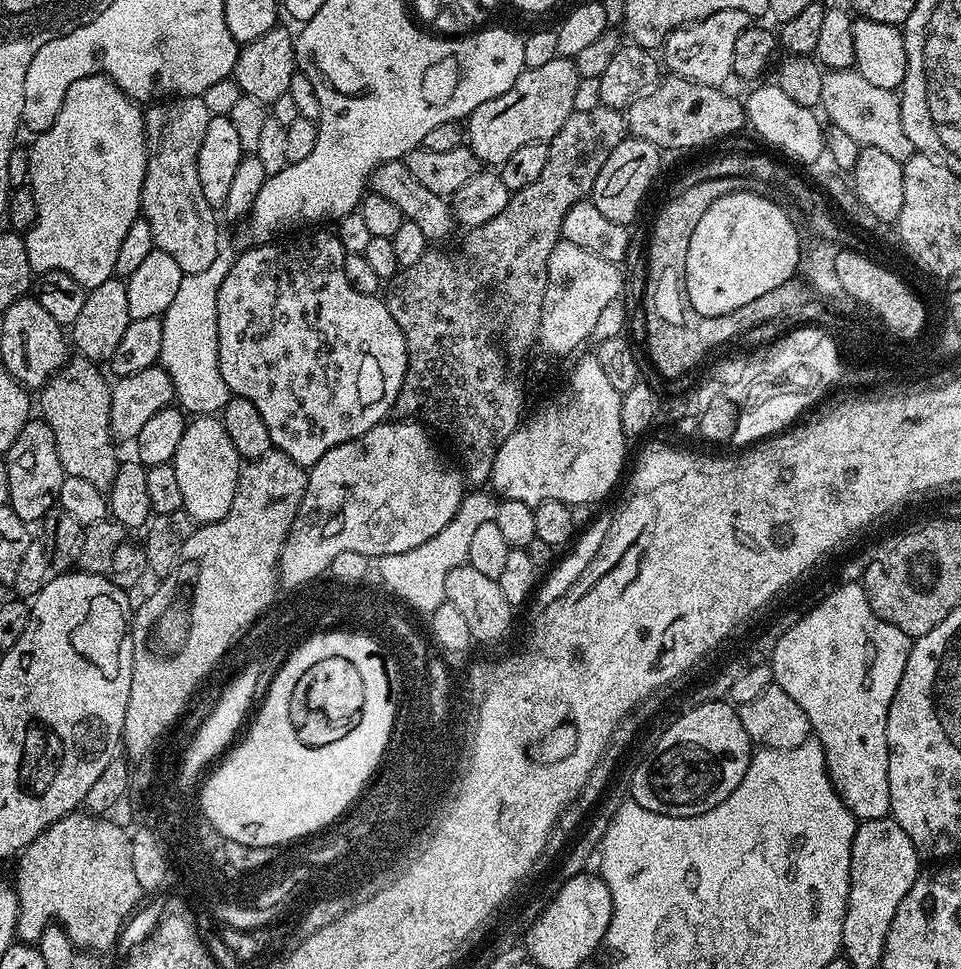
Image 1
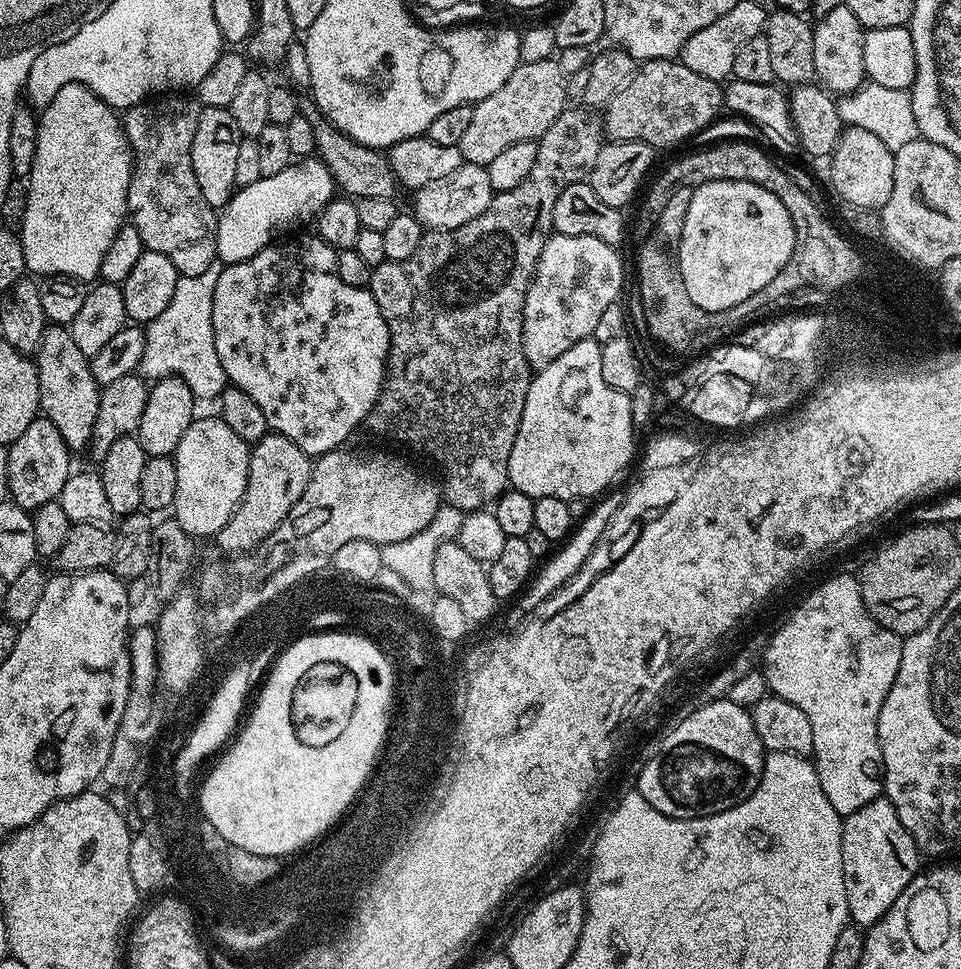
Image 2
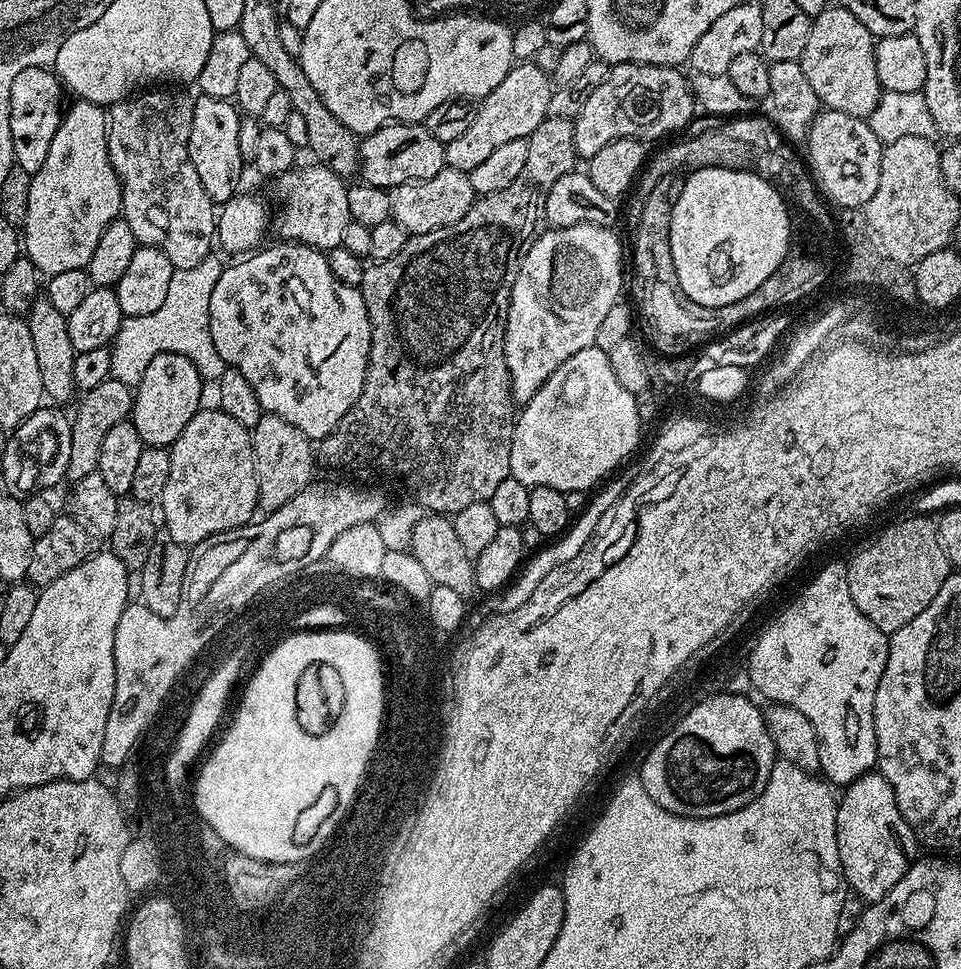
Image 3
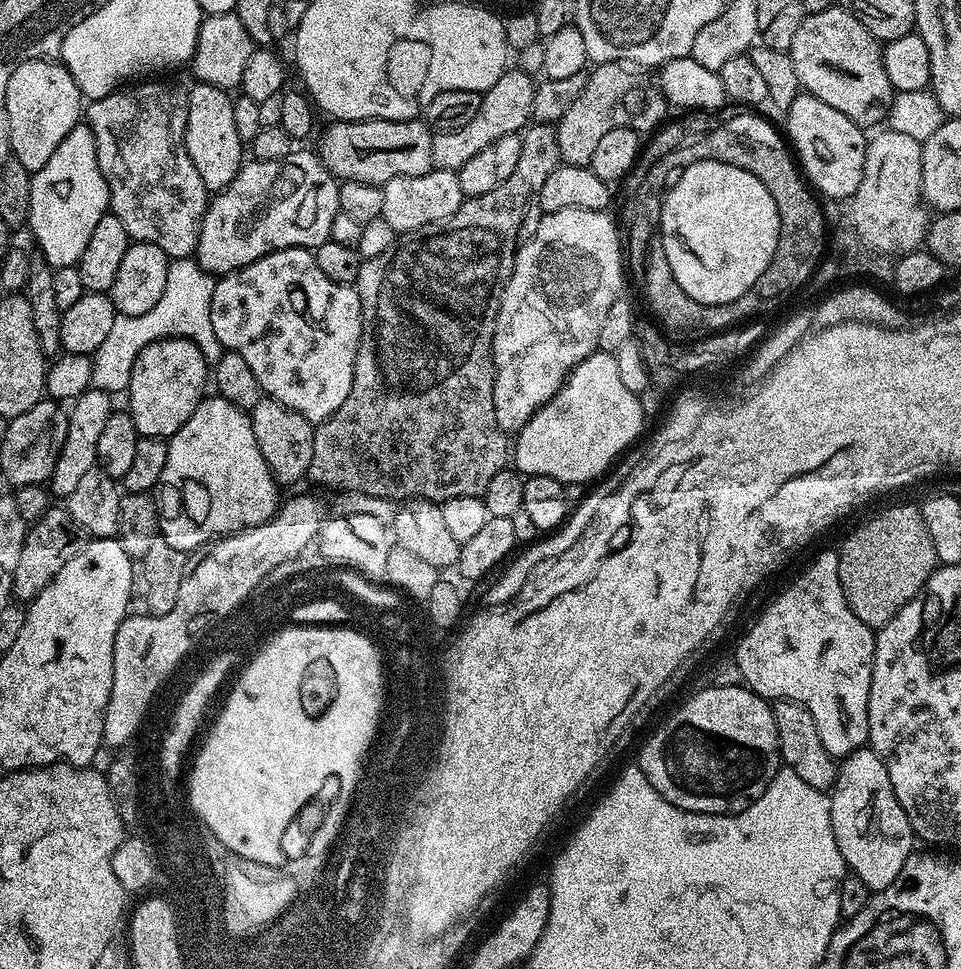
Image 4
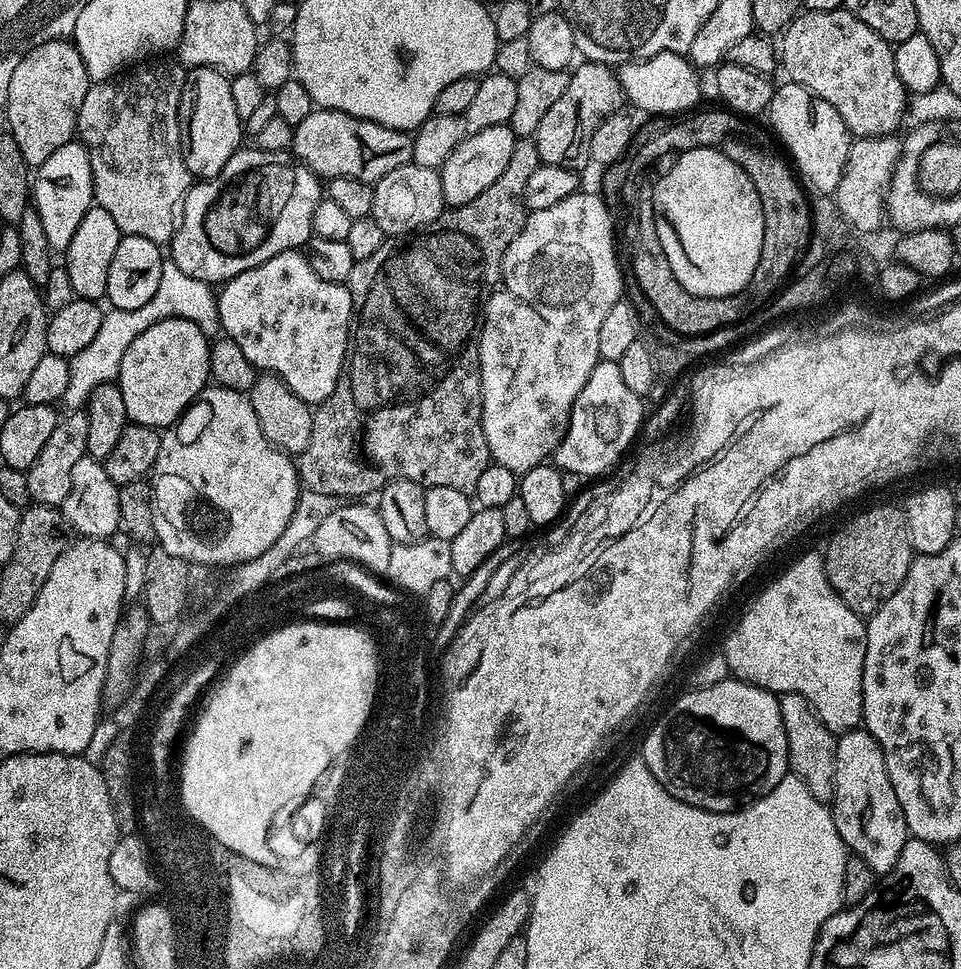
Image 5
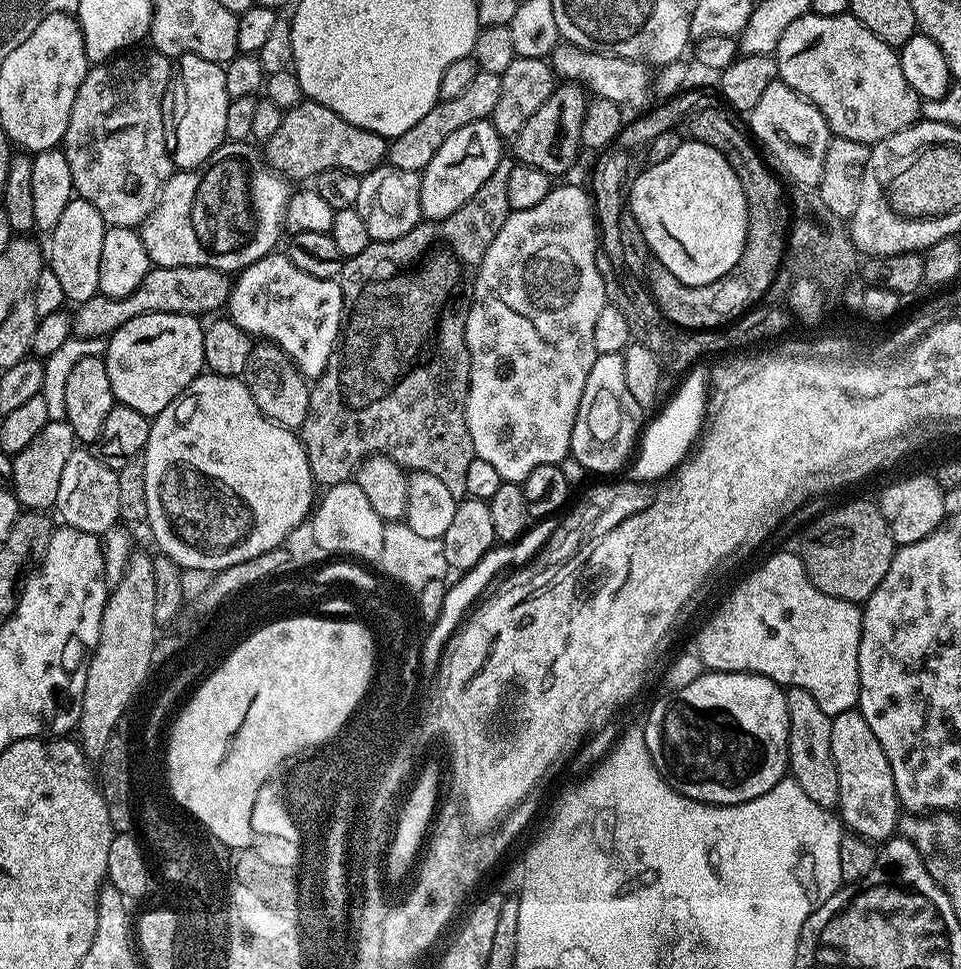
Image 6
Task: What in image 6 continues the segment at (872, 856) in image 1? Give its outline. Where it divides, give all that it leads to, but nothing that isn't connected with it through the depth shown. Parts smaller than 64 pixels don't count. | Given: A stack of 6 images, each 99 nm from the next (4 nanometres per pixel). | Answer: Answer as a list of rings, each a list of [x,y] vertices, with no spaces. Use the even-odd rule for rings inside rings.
[[[859,710],[843,712],[832,717],[830,750],[834,754],[834,766],[838,770],[838,816],[843,827],[849,833],[871,842],[889,839],[897,831],[902,815],[900,799],[896,796],[890,762],[878,738],[874,738],[874,730],[866,726],[866,718]]]

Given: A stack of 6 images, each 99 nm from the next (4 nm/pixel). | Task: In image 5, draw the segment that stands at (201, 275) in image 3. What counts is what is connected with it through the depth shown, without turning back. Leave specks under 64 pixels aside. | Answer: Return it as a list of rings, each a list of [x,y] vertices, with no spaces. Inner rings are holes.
[[[166,262],[162,266],[162,282],[158,294],[154,294],[154,298],[150,298],[150,302],[146,302],[146,306],[138,306],[138,310],[112,308],[105,311],[102,326],[98,326],[98,334],[94,334],[94,338],[90,338],[88,345],[82,350],[78,350],[78,354],[70,357],[68,360],[69,382],[62,399],[62,404],[66,406],[65,409],[83,409],[90,394],[97,386],[105,381],[115,381],[120,375],[122,354],[126,352],[126,346],[130,346],[130,342],[138,334],[142,334],[142,330],[154,326],[154,322],[162,322],[171,316],[186,318],[197,324],[205,336],[215,337],[220,322],[216,309],[216,298],[217,293],[214,291],[213,285],[202,282],[198,278],[190,278],[186,274],[182,274],[182,270],[178,270],[178,266]]]

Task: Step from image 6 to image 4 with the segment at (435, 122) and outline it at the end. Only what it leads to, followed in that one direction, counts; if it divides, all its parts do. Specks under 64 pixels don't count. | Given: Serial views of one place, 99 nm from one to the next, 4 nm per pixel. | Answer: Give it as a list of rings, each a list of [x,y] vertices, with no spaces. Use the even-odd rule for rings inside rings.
[[[505,70],[502,75],[489,84],[487,92],[482,95],[482,106],[478,106],[478,114],[466,122],[461,128],[450,128],[440,130],[432,138],[432,163],[436,168],[444,168],[448,172],[456,172],[478,150],[486,150],[490,142],[498,142],[498,138],[515,136],[521,130],[528,127],[533,119],[533,108],[535,106],[535,94],[537,81],[524,71]]]

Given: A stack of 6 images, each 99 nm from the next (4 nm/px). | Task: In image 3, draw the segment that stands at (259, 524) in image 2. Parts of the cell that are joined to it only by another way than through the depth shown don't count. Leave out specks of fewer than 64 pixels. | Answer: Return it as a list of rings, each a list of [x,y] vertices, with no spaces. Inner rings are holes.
[[[261,414],[250,431],[256,459],[256,476],[260,479],[259,507],[265,513],[273,512],[313,483],[312,467],[318,464],[318,456],[313,441],[298,426],[286,422],[286,418]]]

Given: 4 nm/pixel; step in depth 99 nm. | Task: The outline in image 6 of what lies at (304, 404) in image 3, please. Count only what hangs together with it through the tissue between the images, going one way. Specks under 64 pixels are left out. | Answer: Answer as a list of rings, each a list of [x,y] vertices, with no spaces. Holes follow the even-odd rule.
[[[273,250],[267,256],[258,258],[258,262],[243,268],[232,280],[226,316],[246,335],[269,344],[277,344],[295,362],[296,369],[309,381],[315,382],[326,370],[336,342],[340,339],[340,330],[344,322],[344,295],[339,279],[314,278],[314,274],[298,270],[298,266],[294,266],[294,262],[290,262],[290,258],[283,251]]]

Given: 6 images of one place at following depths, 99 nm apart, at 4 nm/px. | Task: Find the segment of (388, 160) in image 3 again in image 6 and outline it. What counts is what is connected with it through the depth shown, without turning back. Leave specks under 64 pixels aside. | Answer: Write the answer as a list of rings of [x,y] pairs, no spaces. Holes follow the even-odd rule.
[[[302,102],[297,108],[285,111],[278,134],[266,142],[266,159],[281,176],[295,182],[335,168],[347,168],[357,174],[373,171],[387,161],[389,145],[379,132],[362,130],[358,124],[346,122],[344,116],[321,104]]]

